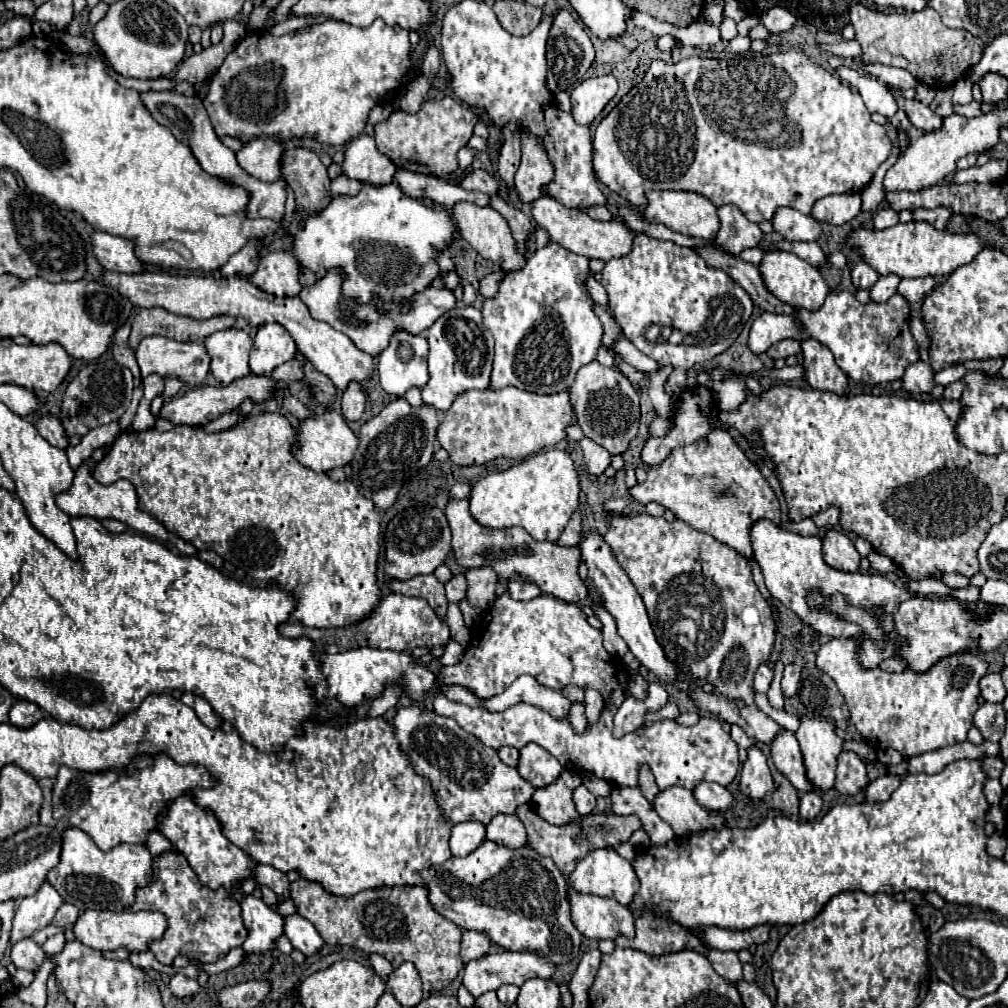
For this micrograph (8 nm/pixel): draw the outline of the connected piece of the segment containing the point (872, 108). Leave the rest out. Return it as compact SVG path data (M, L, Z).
M850 65L838 67L836 73L838 73L840 79L848 81L852 87L858 89L858 93L864 99L864 105L868 107L870 113L880 113L884 117L892 117L898 111L896 99L892 97L892 93L890 93L890 89L888 89L886 83L880 83L878 79L868 77L864 73L856 71Z

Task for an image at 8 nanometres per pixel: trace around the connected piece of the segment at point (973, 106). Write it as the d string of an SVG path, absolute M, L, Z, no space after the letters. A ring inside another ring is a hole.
M972 101L970 105L954 105L954 111L958 115L964 115L964 117L980 117L982 103L980 101Z

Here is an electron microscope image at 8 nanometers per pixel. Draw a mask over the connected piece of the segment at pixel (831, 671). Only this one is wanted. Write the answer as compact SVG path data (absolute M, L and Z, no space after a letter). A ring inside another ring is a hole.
M836 637L820 645L816 653L816 667L822 673L826 673L830 679L834 679L838 691L846 699L846 705L850 709L850 721L858 729L860 737L876 749L892 747L904 759L922 755L926 751L942 749L946 745L962 743L966 739L966 733L972 727L972 717L978 709L978 697L980 697L978 681L988 673L988 663L984 663L982 657L976 653L946 657L922 675L910 669L904 669L904 673L884 673L882 669L862 669L856 663L856 643L852 639L836 639Z

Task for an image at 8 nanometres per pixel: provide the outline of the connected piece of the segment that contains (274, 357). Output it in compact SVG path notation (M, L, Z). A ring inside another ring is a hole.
M260 325L250 353L250 369L254 375L268 375L274 367L294 359L294 355L296 343L282 325Z

